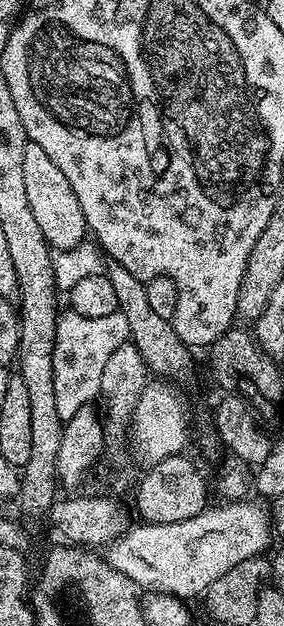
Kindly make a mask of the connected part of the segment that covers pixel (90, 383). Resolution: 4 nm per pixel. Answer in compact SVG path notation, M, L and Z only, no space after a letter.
M71 310L61 311L54 334L54 398L61 420L67 422L78 414L78 410L89 407L92 399L100 396L102 370L110 354L118 350L128 339L127 319L115 312L106 318L82 318L82 314Z

